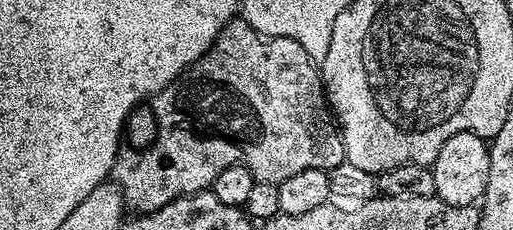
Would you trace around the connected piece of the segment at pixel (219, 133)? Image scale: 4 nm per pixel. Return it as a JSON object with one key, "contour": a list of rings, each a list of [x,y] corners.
{"contour":[[[235,17],[219,33],[217,42],[188,71],[172,79],[157,99],[161,139],[149,155],[117,155],[112,182],[121,186],[126,208],[133,213],[161,209],[184,195],[212,188],[215,177],[231,165],[243,165],[259,183],[282,183],[303,169],[330,171],[345,162],[345,146],[333,112],[325,100],[318,64],[307,57],[307,49],[291,37],[260,35],[243,18]]]}

